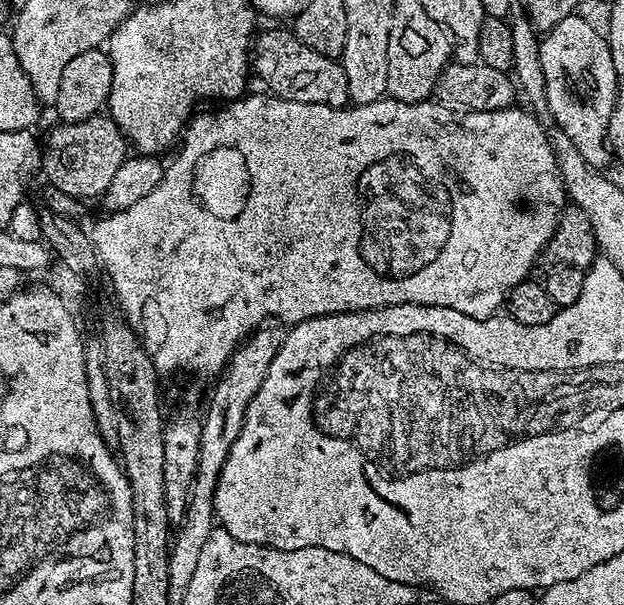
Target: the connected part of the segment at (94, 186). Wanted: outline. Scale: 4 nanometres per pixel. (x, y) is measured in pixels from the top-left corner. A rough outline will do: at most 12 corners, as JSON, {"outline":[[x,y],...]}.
{"outline":[[107,114],[60,123],[60,183],[99,200],[129,158]]}

